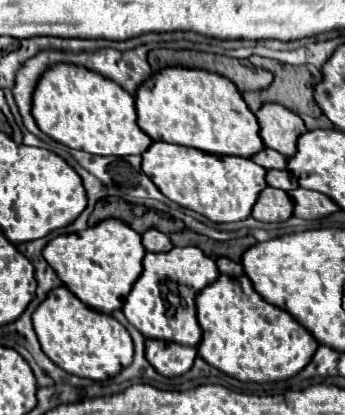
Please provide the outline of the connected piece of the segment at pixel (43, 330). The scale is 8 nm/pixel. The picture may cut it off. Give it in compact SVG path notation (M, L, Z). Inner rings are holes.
M66 287L52 289L48 297L38 305L32 319L42 351L66 373L92 381L102 381L114 377L132 363L134 349L128 331L114 317L84 305Z

